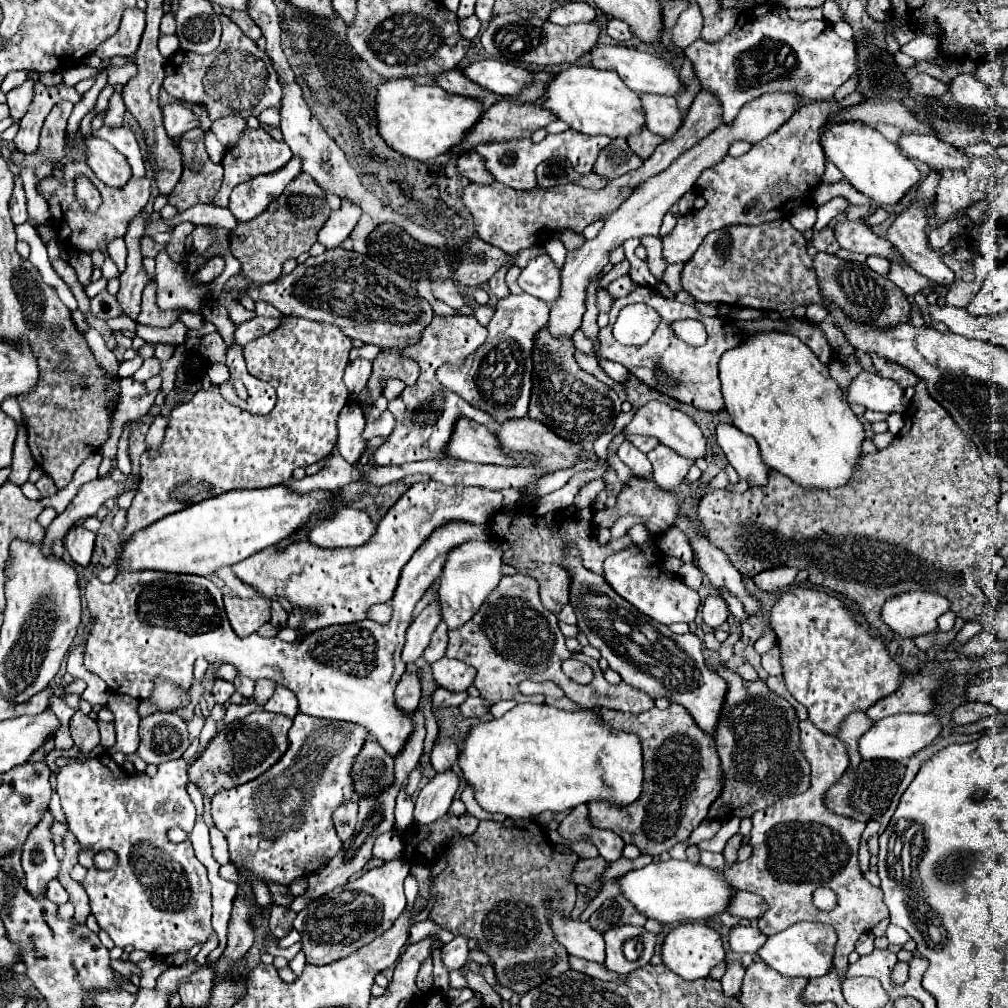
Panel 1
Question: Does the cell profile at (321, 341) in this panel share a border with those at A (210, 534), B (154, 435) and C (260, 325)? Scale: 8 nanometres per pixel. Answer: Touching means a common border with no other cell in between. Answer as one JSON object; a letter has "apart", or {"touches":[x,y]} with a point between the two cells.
{"A":{"touches":[197,503]},"B":{"touches":[162,437]},"C":{"touches":[264,334]}}

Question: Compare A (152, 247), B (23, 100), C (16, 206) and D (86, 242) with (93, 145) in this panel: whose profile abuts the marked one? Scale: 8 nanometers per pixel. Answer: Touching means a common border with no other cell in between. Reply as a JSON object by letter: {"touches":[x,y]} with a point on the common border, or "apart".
{"A":"apart","B":"apart","C":"apart","D":{"touches":[104,182]}}

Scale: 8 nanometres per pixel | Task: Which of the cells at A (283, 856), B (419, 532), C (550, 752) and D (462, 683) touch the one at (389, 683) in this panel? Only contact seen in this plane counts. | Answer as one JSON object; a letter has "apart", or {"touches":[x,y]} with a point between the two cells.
{"A":{"touches":[336,719]},"B":{"touches":[424,542]},"C":"apart","D":"apart"}

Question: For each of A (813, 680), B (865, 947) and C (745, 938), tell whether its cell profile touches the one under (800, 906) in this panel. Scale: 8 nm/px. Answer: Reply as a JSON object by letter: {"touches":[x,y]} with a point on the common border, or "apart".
{"A":{"touches":[821,729]},"B":{"touches":[859,937]},"C":{"touches":[762,932]}}

